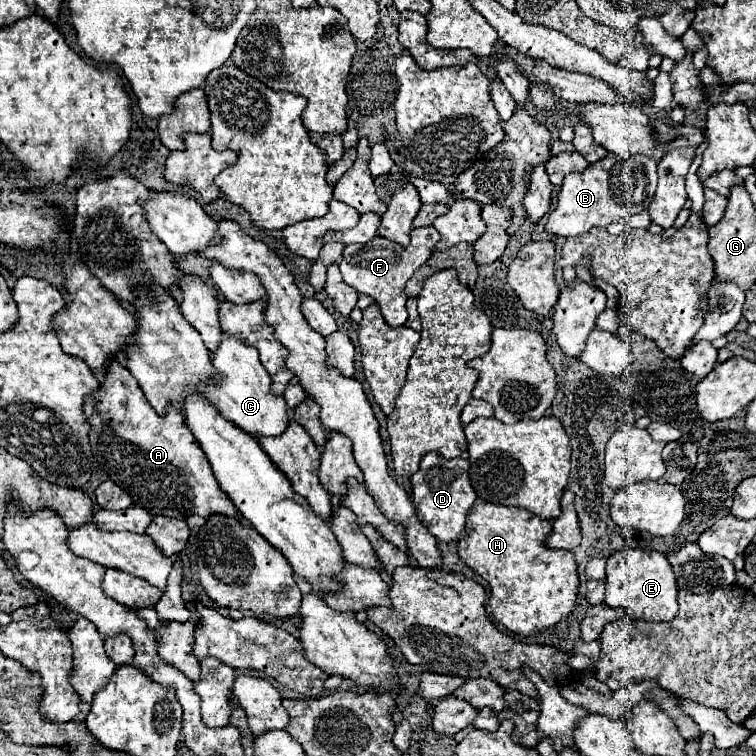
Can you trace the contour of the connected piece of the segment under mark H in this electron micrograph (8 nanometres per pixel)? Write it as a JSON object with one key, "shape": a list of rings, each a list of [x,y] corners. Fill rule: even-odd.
{"shape":[[[477,502],[467,516],[467,526],[469,536],[459,540],[459,556],[489,584],[491,614],[509,632],[531,636],[555,626],[575,610],[577,562],[573,552],[545,546],[545,538],[553,530],[549,520],[535,518],[525,508]]]}

